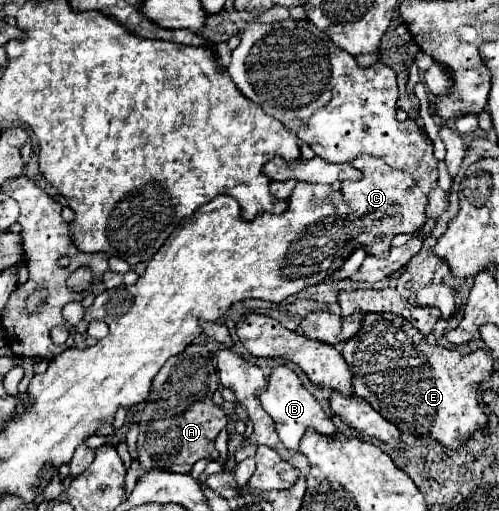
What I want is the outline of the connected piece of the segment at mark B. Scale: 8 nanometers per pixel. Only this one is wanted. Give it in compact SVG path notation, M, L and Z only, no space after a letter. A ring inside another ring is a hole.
M278 366L272 370L266 390L260 392L260 402L262 402L262 408L272 416L282 444L292 452L300 452L300 438L304 436L304 432L308 428L314 428L318 434L324 434L324 436L336 436L338 434L336 426L324 414L318 400L304 388L304 384L296 376L296 372L290 370L288 366Z

